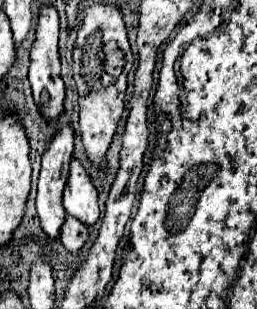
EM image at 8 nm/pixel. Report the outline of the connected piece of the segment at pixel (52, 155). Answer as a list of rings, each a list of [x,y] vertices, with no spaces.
[[[67,125],[63,127],[53,141],[49,143],[49,149],[43,153],[43,163],[41,163],[41,175],[39,175],[39,191],[37,191],[37,215],[41,221],[43,231],[51,239],[59,239],[59,229],[65,223],[65,207],[63,207],[63,189],[69,179],[69,163],[73,159],[73,129]]]

